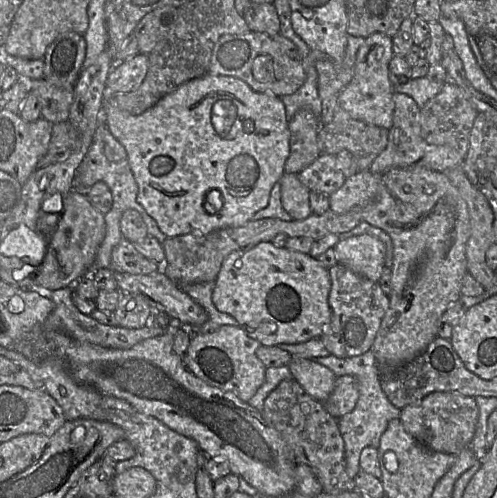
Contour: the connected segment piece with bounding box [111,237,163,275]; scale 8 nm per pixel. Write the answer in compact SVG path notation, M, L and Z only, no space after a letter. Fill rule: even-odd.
M125 240L116 245L111 253L111 268L114 272L123 272L129 274L151 274L156 271L162 271L161 264L151 261L139 253L133 243Z

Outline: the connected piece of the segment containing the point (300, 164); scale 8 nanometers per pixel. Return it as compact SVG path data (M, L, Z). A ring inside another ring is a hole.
M306 109L297 111L288 121L290 152L285 173L298 174L320 155L320 128L320 118Z

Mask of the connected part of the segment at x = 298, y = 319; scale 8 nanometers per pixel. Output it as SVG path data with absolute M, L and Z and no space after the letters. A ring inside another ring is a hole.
M261 242L224 259L214 281L212 301L217 310L232 316L262 346L277 346L320 338L331 321L330 290L328 268L317 258Z

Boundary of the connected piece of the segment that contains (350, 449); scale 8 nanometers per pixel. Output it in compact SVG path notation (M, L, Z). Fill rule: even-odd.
M372 350L348 358L339 358L330 354L326 357L312 359L329 368L337 378L343 375L351 375L358 381L359 398L354 409L337 421L344 440L346 471L351 478L354 478L361 470L359 465L361 451L367 446L378 449L381 436L387 429L389 422L396 418L399 419L401 410L389 401L381 388L381 371Z

